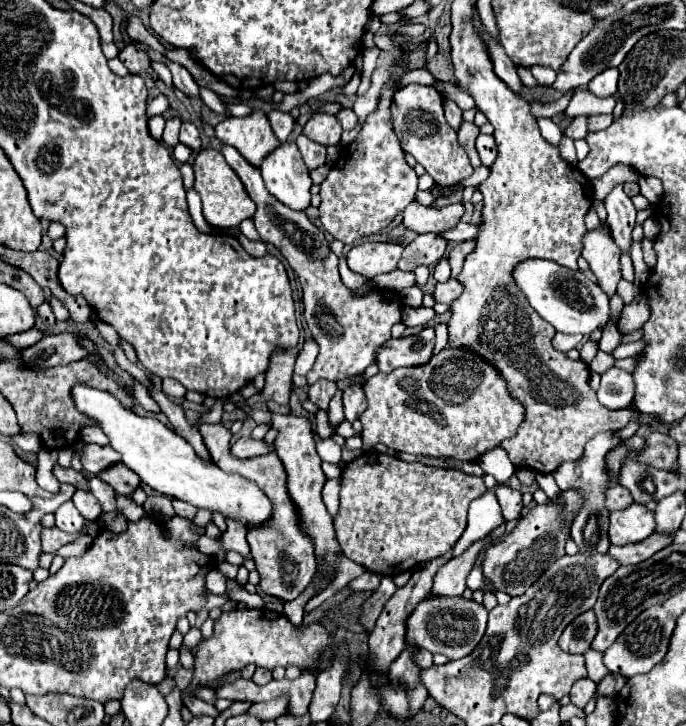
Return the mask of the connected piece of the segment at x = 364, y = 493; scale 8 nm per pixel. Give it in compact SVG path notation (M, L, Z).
M375 450L345 464L341 504L335 516L337 542L347 558L381 576L395 576L419 562L445 556L467 526L467 506L485 494L483 478L461 470L409 464Z

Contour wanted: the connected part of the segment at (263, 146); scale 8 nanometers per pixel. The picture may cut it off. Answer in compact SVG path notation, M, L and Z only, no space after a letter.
M255 110L251 116L245 118L231 118L219 122L215 126L215 136L221 142L237 148L241 156L255 168L259 168L263 158L281 144L279 138L273 134L267 116L261 110Z

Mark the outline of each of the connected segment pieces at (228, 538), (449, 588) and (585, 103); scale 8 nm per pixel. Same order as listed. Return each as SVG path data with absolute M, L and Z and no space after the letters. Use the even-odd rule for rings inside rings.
M227 520L227 532L223 534L221 538L221 549L214 555L217 564L221 564L225 560L225 554L229 550L235 550L243 556L249 556L249 544L247 544L247 538L245 538L245 528L235 522L235 520Z
M505 524L499 526L487 540L475 542L471 548L467 548L463 556L449 560L449 564L443 564L443 566L437 570L435 578L433 578L433 586L431 586L429 594L427 594L427 598L429 598L429 596L431 596L431 598L433 598L433 596L447 596L447 598L449 598L449 596L461 596L461 594L465 592L465 578L467 578L467 574L471 572L477 554L485 548L485 544L489 544L489 542L495 540L495 538L499 538L503 532L505 532Z
M581 88L575 92L569 108L565 108L563 114L567 118L575 118L579 114L613 114L613 108L615 108L615 96L599 100L597 96L591 96L585 88Z

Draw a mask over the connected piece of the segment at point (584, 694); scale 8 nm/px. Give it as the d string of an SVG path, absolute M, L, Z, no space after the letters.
M589 678L587 680L579 680L573 684L571 688L571 702L577 706L577 708L585 708L585 704L595 696L595 682L591 682Z

